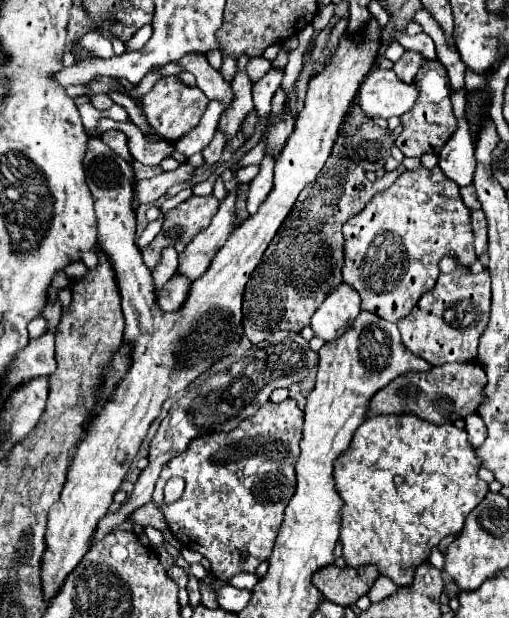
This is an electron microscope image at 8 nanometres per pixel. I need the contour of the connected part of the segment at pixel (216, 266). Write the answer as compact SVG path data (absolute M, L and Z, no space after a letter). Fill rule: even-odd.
M376 19L368 23L368 31L358 35L356 41L350 35L340 39L340 45L328 61L328 67L324 67L324 71L320 71L320 75L316 75L308 85L304 109L298 113L294 131L276 157L274 187L266 201L260 205L256 215L248 217L248 221L232 231L226 245L212 259L208 271L192 282L184 307L175 312L164 312L156 305L152 293L152 273L148 273L142 253L134 243L136 213L132 209L132 165L118 157L100 139L92 137L88 141L84 167L98 219L98 245L104 249L104 253L108 253L118 279L122 311L126 319L124 341L132 345L132 365L118 385L114 399L104 405L104 409L88 427L86 437L76 447L60 501L56 501L56 505L52 505L48 511L46 551L40 565L44 601L50 601L60 591L68 573L88 553L98 521L108 513L112 497L126 477L130 463L134 461L140 443L148 433L148 427L158 417L162 403L178 391L184 391L198 375L208 371L214 361L236 351L242 337L244 285L260 263L278 227L292 211L298 193L310 185L324 167L324 161L328 159L338 137L342 119L360 89L360 81L364 81L366 73L376 61L378 47L380 27Z

